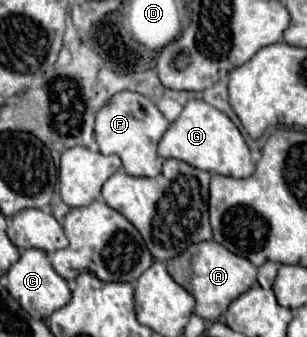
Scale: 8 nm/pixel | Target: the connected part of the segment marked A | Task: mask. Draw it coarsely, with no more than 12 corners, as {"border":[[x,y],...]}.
{"border":[[215,241],[189,247],[195,313],[217,321],[257,267]]}

